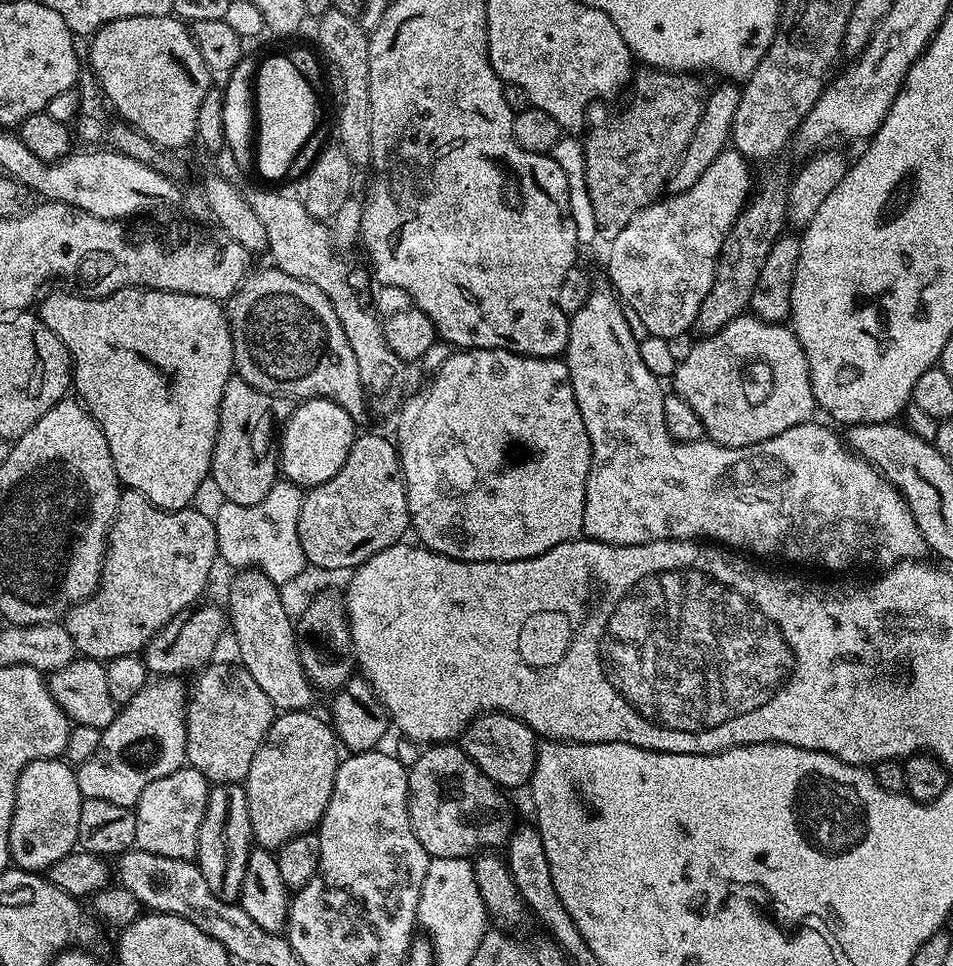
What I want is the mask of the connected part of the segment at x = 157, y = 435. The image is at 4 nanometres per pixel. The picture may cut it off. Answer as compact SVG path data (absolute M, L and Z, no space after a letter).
M123 288L109 296L81 295L80 297L72 292L52 292L48 297L46 296L39 301L38 315L50 330L54 330L54 334L58 334L58 338L62 338L62 342L72 356L72 382L75 395L102 430L106 438L106 446L110 446L110 458L114 458L114 470L118 474L121 485L125 489L142 494L155 508L165 508L167 512L177 512L180 508L189 507L195 501L192 499L199 494L204 480L206 484L212 471L212 451L218 430L222 390L226 390L228 377L234 372L232 366L234 346L230 338L225 305L219 300L202 298L198 294L182 294L153 288Z

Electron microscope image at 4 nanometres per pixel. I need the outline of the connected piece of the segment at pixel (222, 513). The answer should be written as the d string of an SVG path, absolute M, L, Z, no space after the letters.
M280 478L270 494L266 494L266 498L254 506L221 503L221 508L214 512L219 559L223 563L225 560L232 570L257 568L277 586L285 586L291 580L298 579L300 571L306 568L302 542L298 542L298 514L303 501L304 492L300 485Z

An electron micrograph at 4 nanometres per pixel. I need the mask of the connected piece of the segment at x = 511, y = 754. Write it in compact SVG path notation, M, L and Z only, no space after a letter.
M485 712L468 723L468 729L458 737L458 743L466 755L476 763L478 770L486 774L501 789L520 788L532 779L536 768L538 737L518 718L509 712Z

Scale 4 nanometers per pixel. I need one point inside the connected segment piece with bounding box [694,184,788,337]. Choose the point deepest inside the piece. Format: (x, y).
(744, 250)

